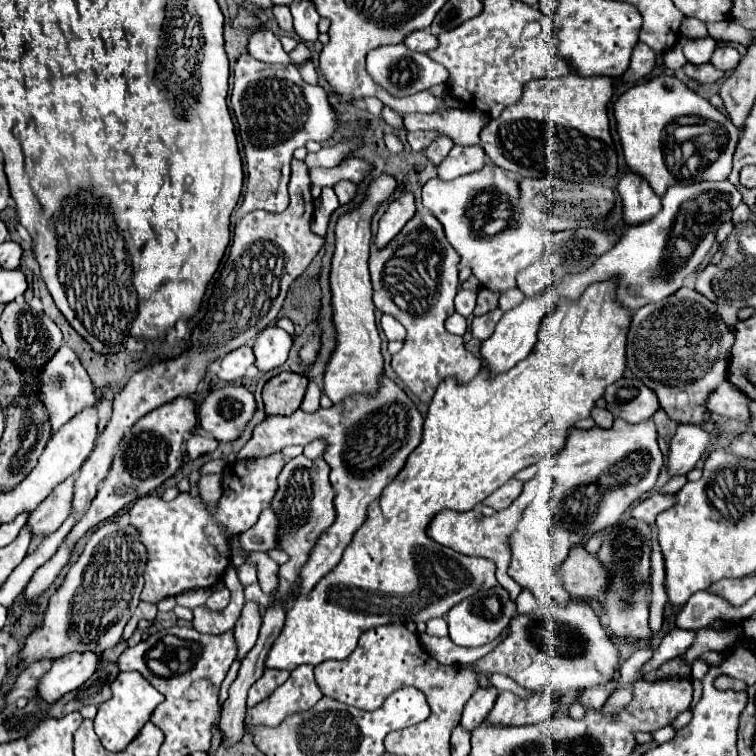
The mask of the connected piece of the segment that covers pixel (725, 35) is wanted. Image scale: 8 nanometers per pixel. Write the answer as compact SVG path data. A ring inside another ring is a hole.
M720 21L720 23L708 23L708 33L710 37L714 37L716 41L736 41L742 45L748 45L748 41L752 39L750 31L740 27L734 21Z

